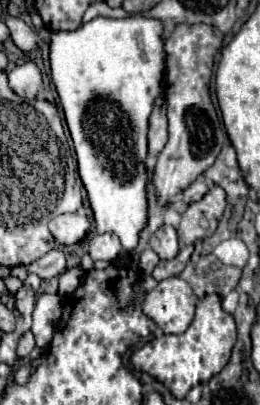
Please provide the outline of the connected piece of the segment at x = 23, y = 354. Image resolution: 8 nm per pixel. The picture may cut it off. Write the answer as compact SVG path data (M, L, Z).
M26 332L22 338L20 338L20 342L18 342L18 356L20 358L28 358L30 356L30 352L34 350L34 346L36 346L36 342L34 342L34 336L32 336L32 332Z

